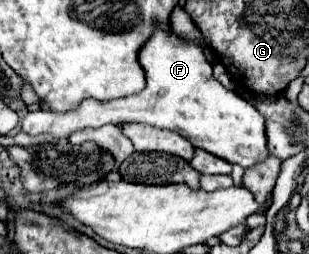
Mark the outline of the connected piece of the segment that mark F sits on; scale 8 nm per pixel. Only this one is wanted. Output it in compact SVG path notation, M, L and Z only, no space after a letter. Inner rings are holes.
M156 30L152 38L142 46L140 50L140 64L146 70L146 88L138 94L110 100L110 102L98 102L98 100L84 100L76 110L72 112L28 112L26 118L22 120L22 130L30 136L50 132L56 138L68 138L68 134L82 130L82 128L98 128L104 124L120 124L120 122L142 122L150 124L156 128L166 128L182 134L186 140L190 140L196 148L202 148L230 164L240 164L242 168L254 166L254 162L262 162L262 158L268 158L268 146L266 146L266 126L264 126L264 116L240 94L234 90L224 88L214 76L212 76L212 66L208 64L204 50L196 42L186 42L174 32L166 34L162 30Z

